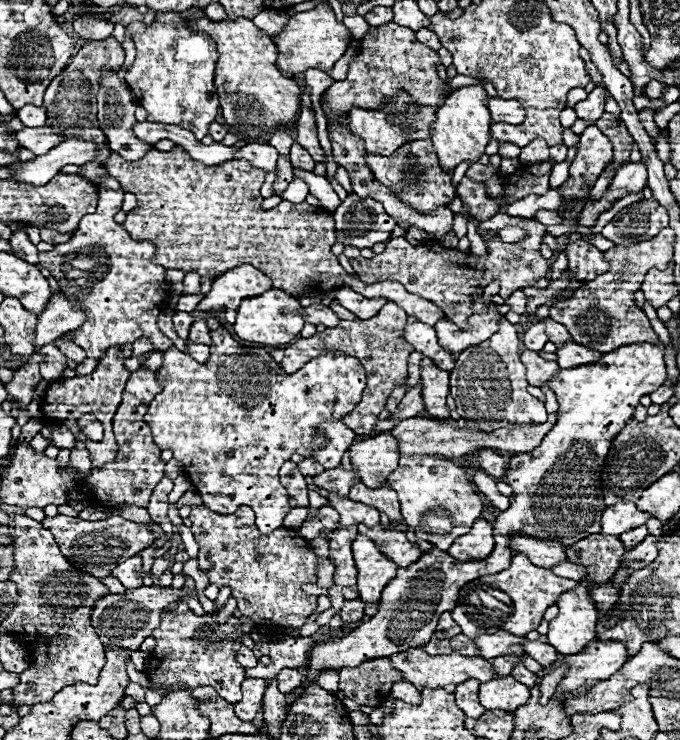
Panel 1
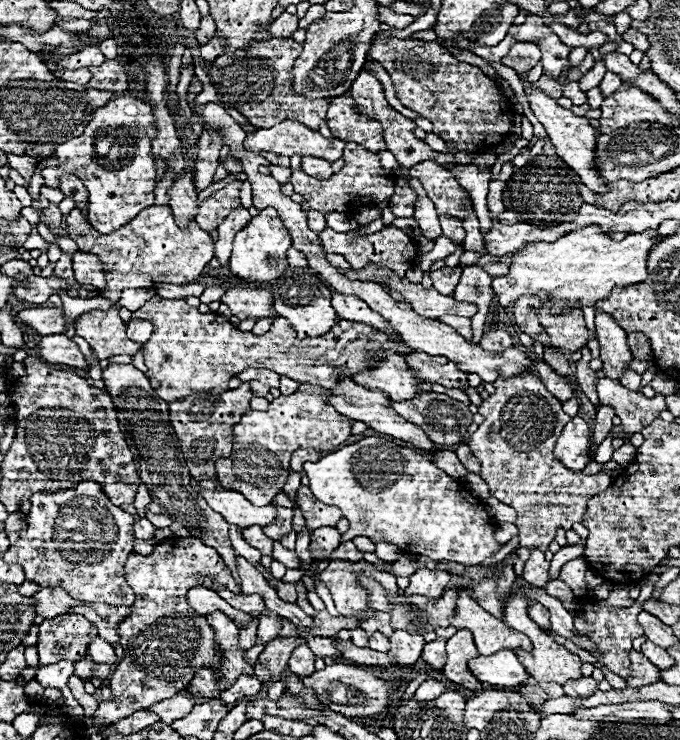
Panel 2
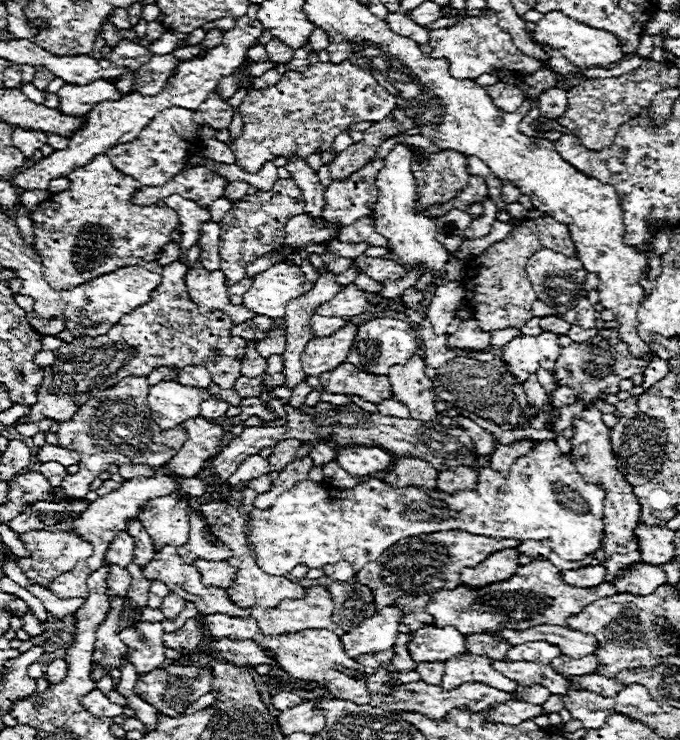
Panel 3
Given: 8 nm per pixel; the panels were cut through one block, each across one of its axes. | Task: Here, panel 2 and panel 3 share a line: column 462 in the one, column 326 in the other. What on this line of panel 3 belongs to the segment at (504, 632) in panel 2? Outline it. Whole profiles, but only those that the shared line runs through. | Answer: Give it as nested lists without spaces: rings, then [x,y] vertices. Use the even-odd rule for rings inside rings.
[[[312,586],[302,600],[282,600],[274,610],[254,608],[254,620],[264,636],[282,636],[304,628],[328,628],[342,636],[344,630],[332,620],[332,612],[334,602],[328,590],[324,586]]]

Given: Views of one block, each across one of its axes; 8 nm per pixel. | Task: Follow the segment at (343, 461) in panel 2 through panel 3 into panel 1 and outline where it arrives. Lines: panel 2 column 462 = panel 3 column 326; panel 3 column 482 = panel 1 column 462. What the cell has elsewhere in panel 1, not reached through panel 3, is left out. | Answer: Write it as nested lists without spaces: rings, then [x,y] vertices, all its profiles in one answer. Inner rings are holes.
[[[402,456],[398,468],[388,476],[386,482],[390,484],[390,488],[398,492],[404,522],[416,530],[420,540],[432,542],[442,552],[446,552],[458,536],[464,536],[466,532],[470,532],[470,528],[482,514],[482,498],[476,494],[470,476],[464,472],[464,468],[456,466],[452,460],[434,458],[434,456]]]

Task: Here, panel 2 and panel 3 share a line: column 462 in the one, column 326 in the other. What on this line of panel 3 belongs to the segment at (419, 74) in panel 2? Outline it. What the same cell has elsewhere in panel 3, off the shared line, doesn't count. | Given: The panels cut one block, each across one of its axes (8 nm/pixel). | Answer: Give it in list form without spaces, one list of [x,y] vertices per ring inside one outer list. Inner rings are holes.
[[[348,60],[340,64],[318,62],[314,66],[308,66],[306,72],[286,72],[276,86],[250,90],[240,104],[240,116],[244,122],[242,134],[232,144],[228,140],[226,146],[232,150],[236,166],[240,166],[244,172],[256,174],[266,162],[272,162],[278,156],[308,158],[310,154],[326,152],[332,148],[332,142],[338,134],[348,132],[350,124],[364,120],[378,122],[384,120],[392,110],[396,110],[396,96],[386,92],[386,88],[382,88],[368,70],[354,66]]]

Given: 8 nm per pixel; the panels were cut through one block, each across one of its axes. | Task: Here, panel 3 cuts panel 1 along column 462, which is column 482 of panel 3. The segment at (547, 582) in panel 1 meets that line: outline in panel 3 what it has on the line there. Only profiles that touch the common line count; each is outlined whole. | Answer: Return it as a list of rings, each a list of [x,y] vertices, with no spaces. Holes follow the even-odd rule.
[[[532,560],[520,566],[518,572],[502,582],[492,582],[484,588],[460,586],[452,592],[434,592],[426,610],[434,616],[434,626],[454,626],[466,636],[484,634],[486,630],[510,628],[528,630],[532,626],[568,626],[566,618],[582,612],[594,600],[614,596],[616,588],[572,588],[562,580],[560,570],[550,560]]]

